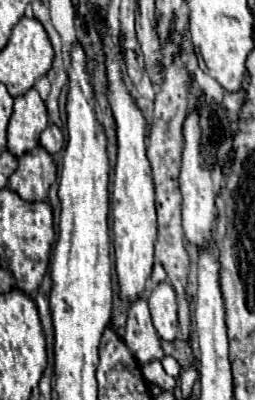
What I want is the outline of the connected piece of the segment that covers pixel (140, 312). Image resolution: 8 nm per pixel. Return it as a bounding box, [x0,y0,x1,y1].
[123,297,165,365]

